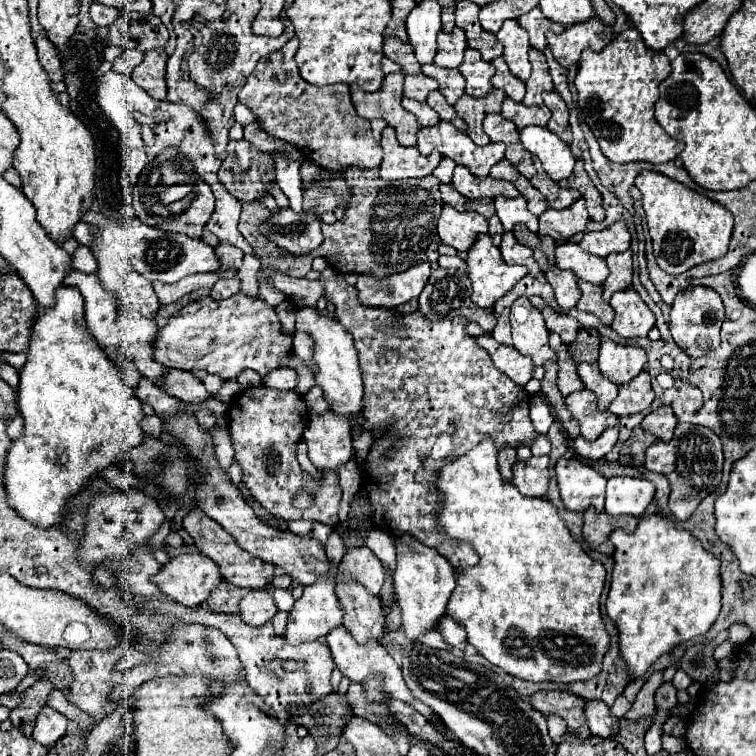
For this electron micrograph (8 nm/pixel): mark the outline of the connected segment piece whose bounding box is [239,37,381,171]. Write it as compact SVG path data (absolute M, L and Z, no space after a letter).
M297 37L287 45L259 61L243 89L239 91L239 103L247 105L255 115L263 131L295 145L307 159L317 165L343 171L347 167L379 167L381 147L371 135L367 119L355 113L345 83L315 87L307 83L295 65L295 51L299 47Z

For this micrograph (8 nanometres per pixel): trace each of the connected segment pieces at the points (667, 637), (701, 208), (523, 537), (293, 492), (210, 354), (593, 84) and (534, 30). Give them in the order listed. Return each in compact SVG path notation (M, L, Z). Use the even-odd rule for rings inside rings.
M655 513L641 517L635 533L623 533L621 529L609 535L615 545L615 565L611 575L611 589L607 599L607 615L615 623L619 633L621 661L627 669L627 679L635 681L665 653L671 653L679 643L701 637L715 623L721 609L721 579L719 561L695 541L685 529L677 529L667 517Z
M641 171L635 179L635 187L641 191L655 261L665 273L681 275L695 265L719 259L727 253L733 217L723 205L657 171Z
M483 437L479 441L477 447L473 447L469 453L453 459L451 463L443 465L437 471L437 483L435 483L435 493L441 497L441 509L435 515L435 521L439 525L439 529L445 533L447 539L457 539L457 541L467 541L479 555L479 565L475 567L457 567L455 569L455 589L449 597L447 603L447 615L451 619L455 619L467 633L467 643L471 647L477 649L479 655L483 655L489 663L501 667L505 673L519 677L519 679L527 679L527 681L555 681L555 683L575 683L575 681L589 681L593 679L599 671L601 671L601 661L603 655L609 647L609 635L605 631L603 619L601 619L601 611L599 611L599 597L605 585L605 569L599 561L593 561L583 547L571 537L565 521L559 517L557 509L543 497L525 497L519 493L519 489L515 487L513 481L505 481L499 469L499 453L495 443L491 441L491 437Z
M265 385L245 389L245 395L239 397L239 401L229 411L229 431L231 431L231 439L233 439L233 447L235 447L235 463L241 465L245 487L275 517L281 517L285 521L311 519L311 521L323 521L323 523L335 527L335 525L339 525L337 513L339 513L339 501L341 501L341 489L339 489L337 473L323 473L323 483L317 483L297 463L295 451L297 451L299 439L303 437L307 417L309 417L307 405L305 405L303 397L299 397L299 393L295 393L295 391L279 391L279 389L271 389ZM301 491L307 491L313 495L313 505L307 509L293 507L293 499Z
M237 293L223 301L203 297L185 305L165 327L159 327L153 345L153 361L175 369L205 369L223 379L235 379L241 369L253 369L261 377L279 367L279 357L291 351L291 335L279 331L275 309L265 301Z
M637 29L623 31L599 53L589 49L581 53L575 77L577 105L597 137L603 155L613 163L667 163L683 151L683 143L669 137L653 115L659 101L659 83L669 73L671 61L663 51L649 49Z
M531 9L529 13L521 15L519 19L519 25L529 33L529 39L531 39L531 47L543 51L545 45L547 45L547 39L545 39L545 33L547 31L553 31L553 33L563 33L563 25L561 23L553 23L551 19L547 19L539 9Z

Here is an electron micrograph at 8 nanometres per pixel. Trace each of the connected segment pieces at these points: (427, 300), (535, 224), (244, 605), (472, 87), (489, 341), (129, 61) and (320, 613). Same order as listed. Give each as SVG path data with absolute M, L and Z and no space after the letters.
M437 269L437 271L433 271L417 301L419 301L419 311L431 321L437 321L437 319L443 319L443 317L465 317L467 321L477 323L487 333L491 333L491 329L495 327L493 313L487 313L485 309L477 307L471 301L471 281L459 269Z
M497 197L495 199L495 209L497 209L497 215L503 223L503 229L505 231L513 231L515 225L527 225L529 231L537 233L539 231L539 221L533 213L527 211L525 207L525 197L517 197L517 199L507 199L507 197Z
M253 589L239 601L239 617L249 627L259 627L275 615L277 607L269 591Z
M467 49L465 51L465 59L459 65L459 73L467 81L465 93L471 95L471 97L485 97L493 89L493 85L491 85L493 71L495 71L493 65L483 61L477 51Z
M479 335L479 337L475 337L475 341L479 347L483 347L491 355L495 367L501 373L505 373L511 381L515 381L517 385L525 385L531 379L533 363L529 357L521 355L513 347L499 345L491 335Z
M125 49L115 61L113 61L113 71L117 73L123 73L123 75L129 75L137 65L139 61L143 61L143 53L137 51L137 49Z
M329 571L327 575L321 575L315 583L307 585L301 599L295 601L293 609L289 611L287 631L283 637L291 645L299 645L303 641L313 641L327 635L335 625L341 625L341 621L343 621L343 609L339 607L339 597L335 593L335 571Z

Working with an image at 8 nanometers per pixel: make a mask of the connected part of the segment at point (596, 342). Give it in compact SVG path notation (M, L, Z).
M579 329L577 339L569 345L569 353L575 363L595 363L599 355L601 337L595 329Z

